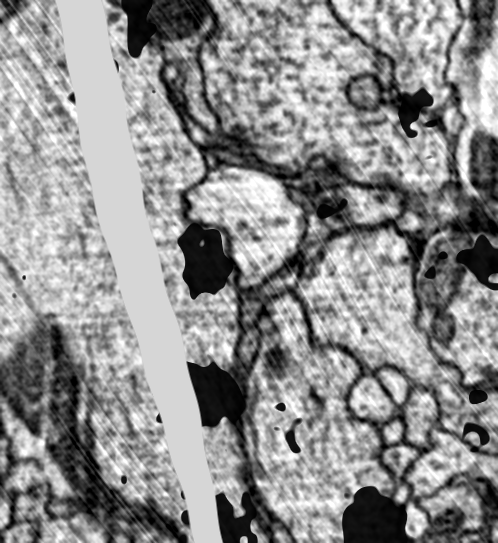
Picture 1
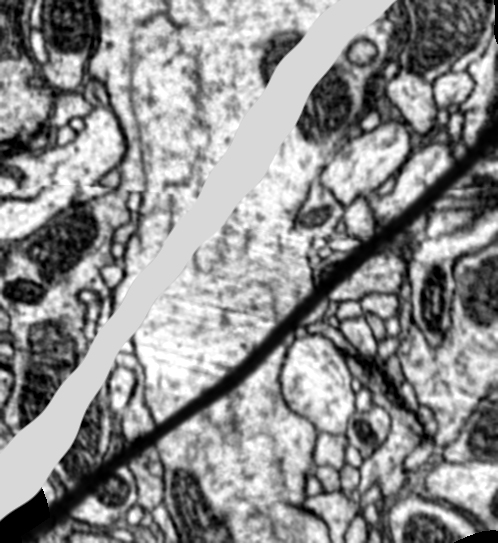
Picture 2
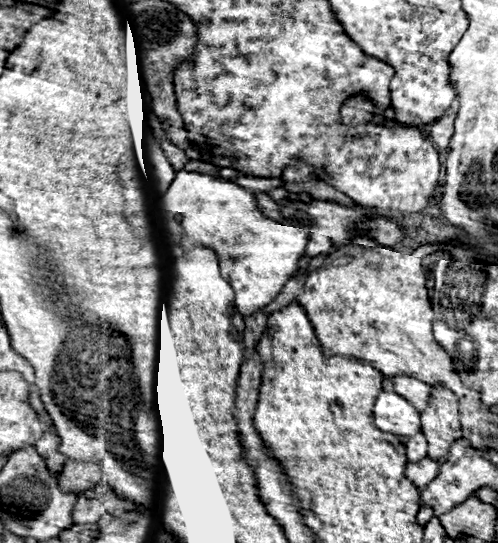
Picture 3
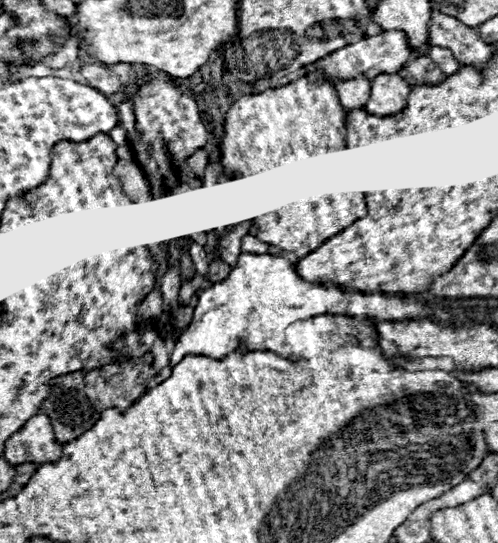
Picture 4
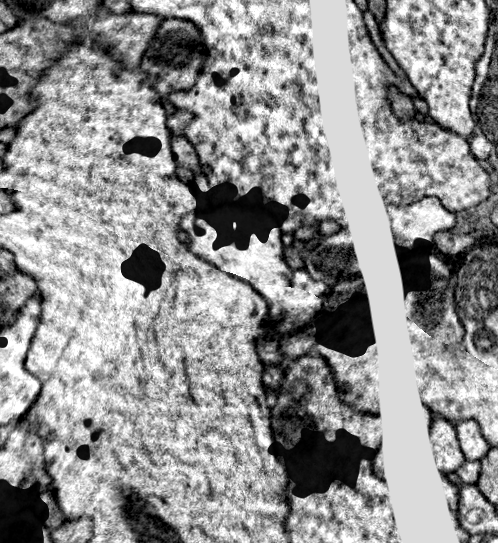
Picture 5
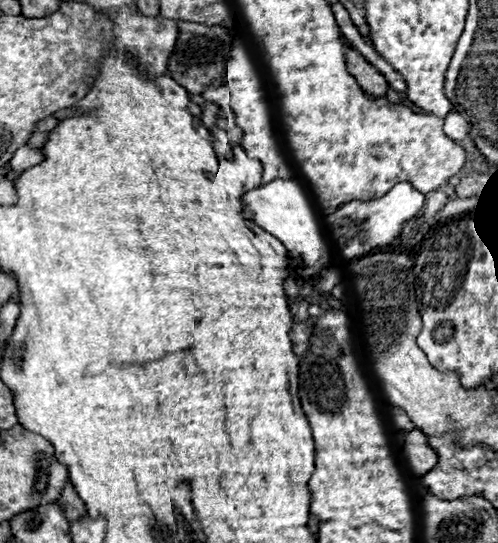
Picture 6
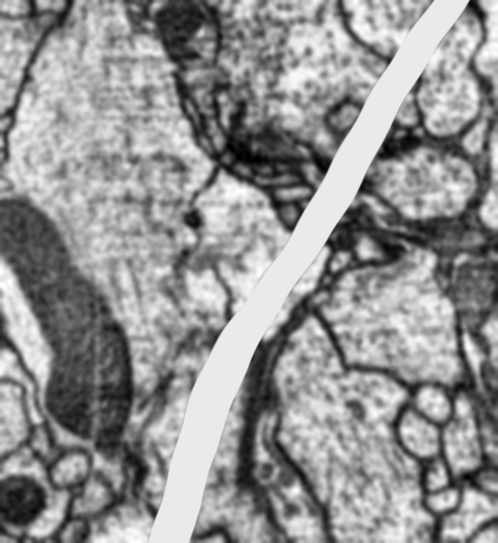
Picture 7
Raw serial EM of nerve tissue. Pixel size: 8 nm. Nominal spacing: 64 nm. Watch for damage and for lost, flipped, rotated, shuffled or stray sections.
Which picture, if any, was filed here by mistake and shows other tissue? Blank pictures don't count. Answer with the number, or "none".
2

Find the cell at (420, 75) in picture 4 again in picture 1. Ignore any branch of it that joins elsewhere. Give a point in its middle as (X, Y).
(392, 433)

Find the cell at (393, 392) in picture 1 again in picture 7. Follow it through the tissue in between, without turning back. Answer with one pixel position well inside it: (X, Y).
(433, 401)

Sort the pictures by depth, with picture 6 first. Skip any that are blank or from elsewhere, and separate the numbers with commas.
6, 5, 1, 3, 7, 4

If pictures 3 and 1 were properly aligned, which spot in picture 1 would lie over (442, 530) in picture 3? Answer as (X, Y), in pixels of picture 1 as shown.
(421, 516)

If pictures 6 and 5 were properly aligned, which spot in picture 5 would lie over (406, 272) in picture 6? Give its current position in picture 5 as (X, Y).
(445, 278)

